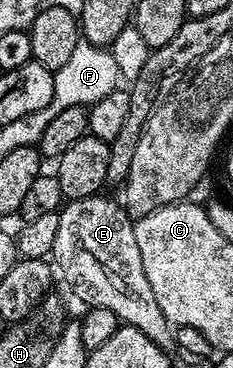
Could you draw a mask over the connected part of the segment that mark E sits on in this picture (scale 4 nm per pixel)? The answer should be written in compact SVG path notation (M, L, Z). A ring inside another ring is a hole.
M96 195L67 201L58 210L59 222L57 223L57 239L53 239L50 256L53 258L54 268L67 280L69 288L75 292L79 301L84 301L84 306L93 309L113 311L122 324L137 327L141 335L149 335L157 347L168 351L176 348L172 326L165 319L161 306L157 303L157 295L153 295L153 287L149 287L149 278L145 275L145 267L141 267L141 251L137 247L135 234L135 221L127 214L118 200L110 201L107 195Z

